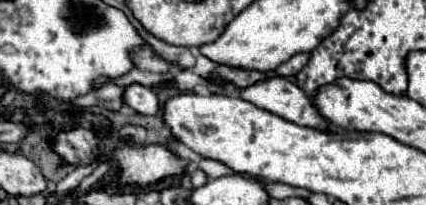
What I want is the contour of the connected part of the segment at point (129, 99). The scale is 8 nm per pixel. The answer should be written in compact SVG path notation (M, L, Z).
M140 84L128 86L128 90L124 94L124 102L140 114L158 114L158 110L160 110L156 92L146 86L140 86Z

